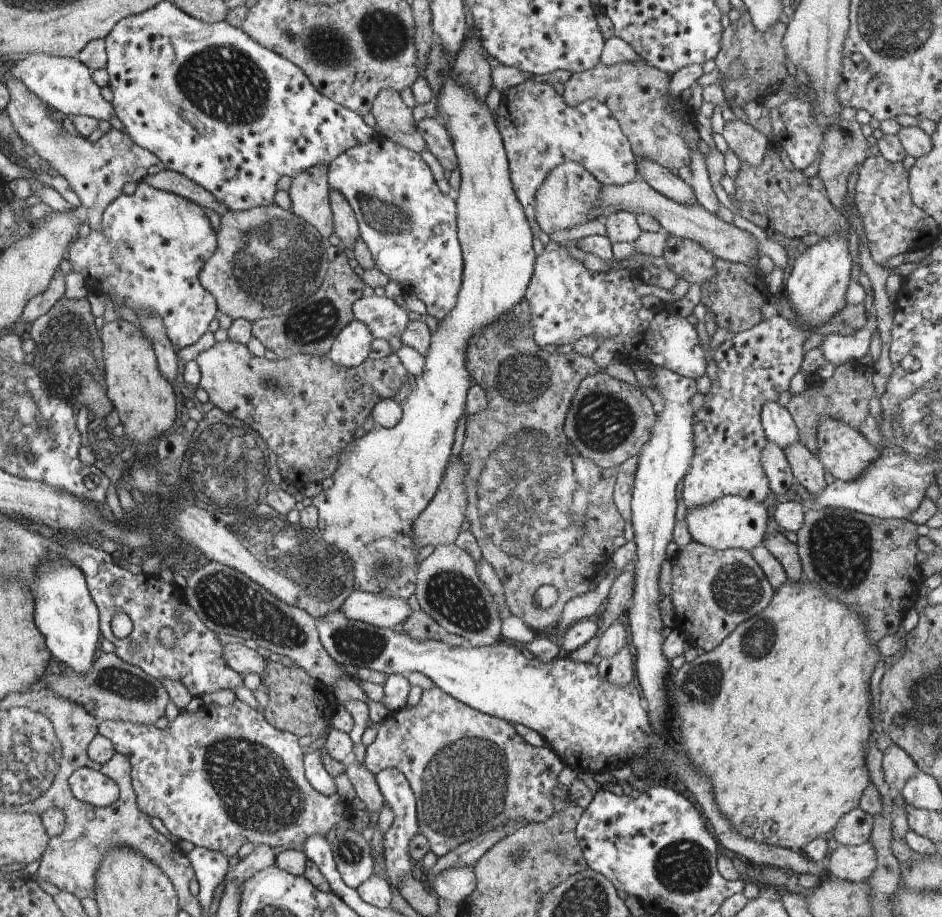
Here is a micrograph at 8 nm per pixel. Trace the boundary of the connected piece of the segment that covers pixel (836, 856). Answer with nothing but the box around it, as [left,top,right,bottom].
[828,841,876,882]

